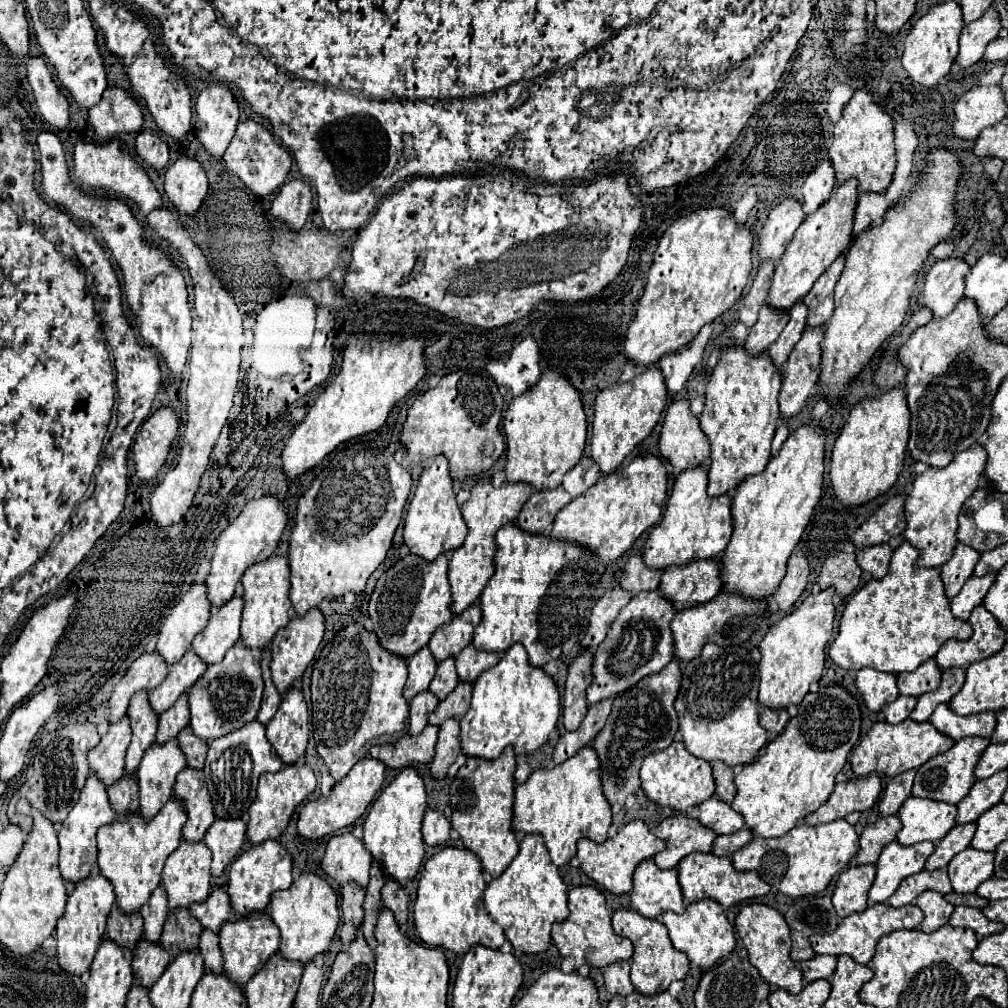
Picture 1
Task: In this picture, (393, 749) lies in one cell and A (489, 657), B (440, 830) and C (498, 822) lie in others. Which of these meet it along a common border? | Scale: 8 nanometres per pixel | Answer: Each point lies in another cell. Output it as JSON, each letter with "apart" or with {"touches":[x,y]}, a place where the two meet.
{"A":"apart","B":"apart","C":"apart"}

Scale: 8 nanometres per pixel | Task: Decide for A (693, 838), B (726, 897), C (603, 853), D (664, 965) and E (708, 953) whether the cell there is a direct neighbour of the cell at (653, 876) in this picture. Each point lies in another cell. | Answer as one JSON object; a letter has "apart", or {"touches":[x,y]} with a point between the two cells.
{"A":{"touches":[659,865]},"B":{"touches":[680,886]},"C":{"touches":[635,869]},"D":{"touches":[643,914]},"E":{"touches":[673,911]}}

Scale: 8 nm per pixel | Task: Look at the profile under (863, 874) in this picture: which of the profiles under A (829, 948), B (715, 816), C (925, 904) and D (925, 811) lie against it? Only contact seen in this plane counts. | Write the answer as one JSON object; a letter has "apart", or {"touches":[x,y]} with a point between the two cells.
{"A":{"touches":[855,912]},"B":"apart","C":"apart","D":"apart"}

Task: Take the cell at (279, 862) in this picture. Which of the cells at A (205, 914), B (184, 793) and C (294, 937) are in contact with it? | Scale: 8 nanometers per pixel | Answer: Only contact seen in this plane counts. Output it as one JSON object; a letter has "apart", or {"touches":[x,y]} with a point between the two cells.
{"A":{"touches":[231,902]},"B":"apart","C":{"touches":[278,890]}}

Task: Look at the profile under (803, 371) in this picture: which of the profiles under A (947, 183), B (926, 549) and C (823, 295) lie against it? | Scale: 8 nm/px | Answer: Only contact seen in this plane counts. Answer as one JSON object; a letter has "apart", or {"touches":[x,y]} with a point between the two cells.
{"A":{"touches":[820,355]},"B":"apart","C":{"touches":[815,325]}}

